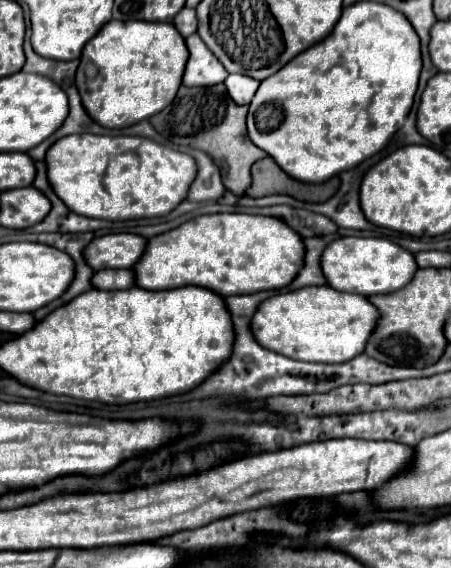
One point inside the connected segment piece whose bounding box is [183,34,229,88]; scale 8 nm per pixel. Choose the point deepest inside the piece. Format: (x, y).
(203, 70)

